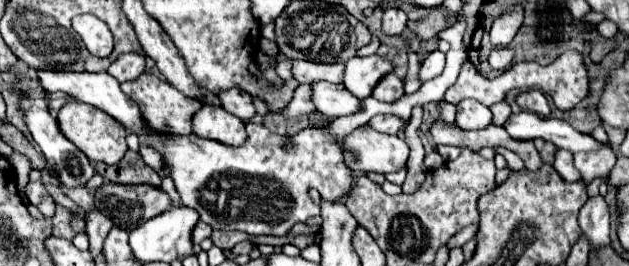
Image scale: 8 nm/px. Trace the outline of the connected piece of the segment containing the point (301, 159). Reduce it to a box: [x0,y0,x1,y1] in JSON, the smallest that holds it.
[39,19,467,235]

